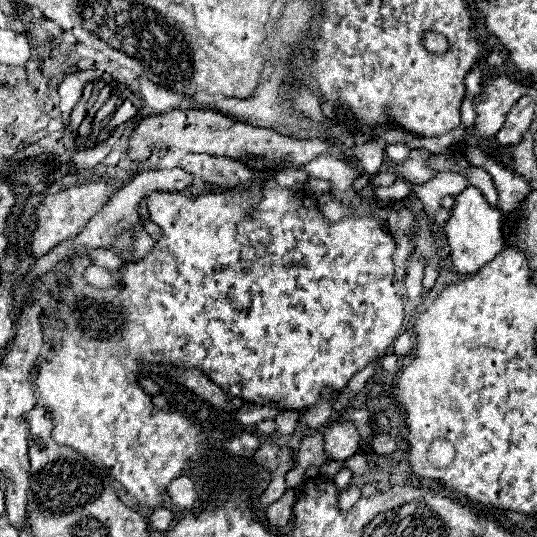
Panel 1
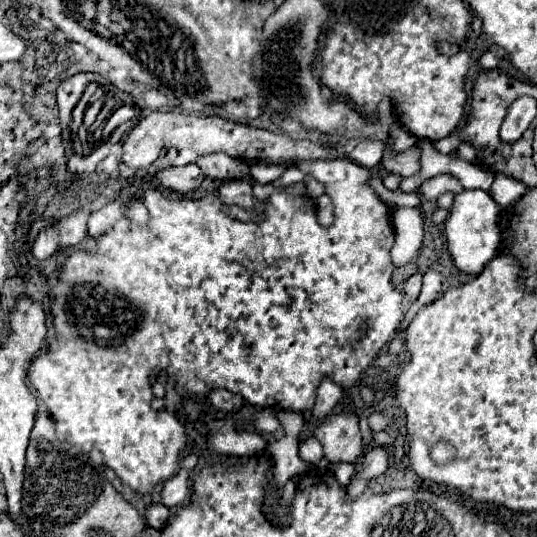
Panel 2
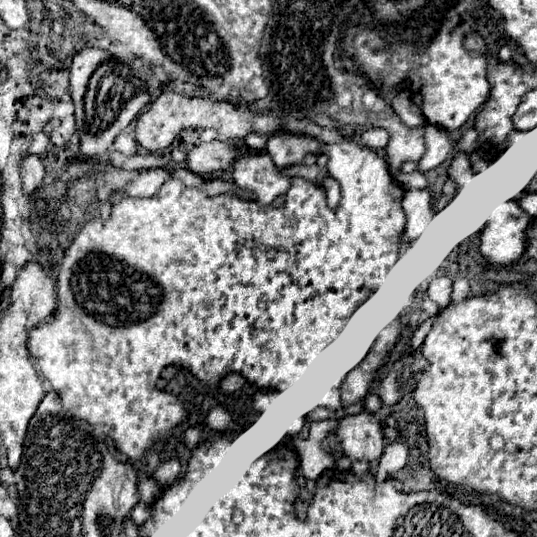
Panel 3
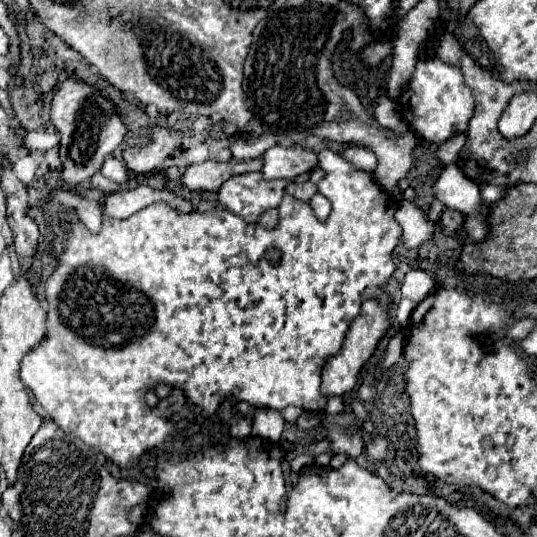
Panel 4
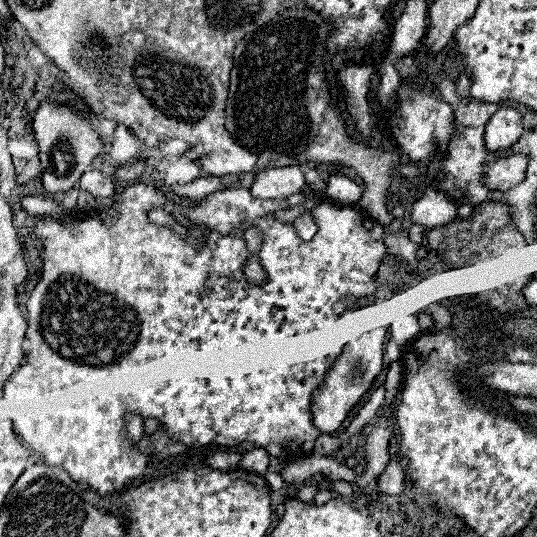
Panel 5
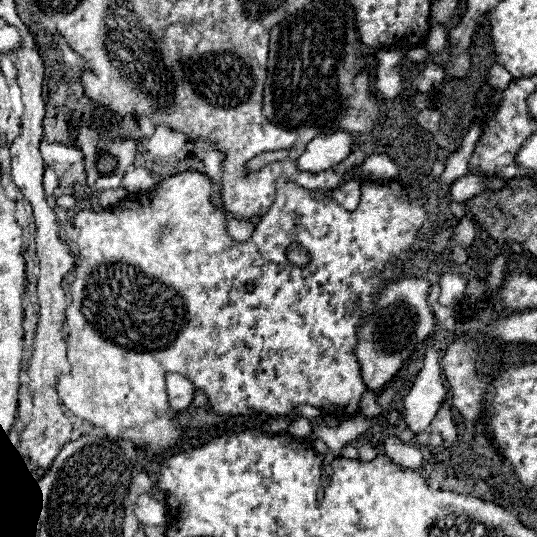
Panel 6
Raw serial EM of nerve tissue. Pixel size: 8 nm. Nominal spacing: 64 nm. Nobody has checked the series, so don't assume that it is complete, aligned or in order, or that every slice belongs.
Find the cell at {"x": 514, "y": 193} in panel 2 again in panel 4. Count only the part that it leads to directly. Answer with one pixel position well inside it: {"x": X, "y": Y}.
{"x": 489, "y": 193}

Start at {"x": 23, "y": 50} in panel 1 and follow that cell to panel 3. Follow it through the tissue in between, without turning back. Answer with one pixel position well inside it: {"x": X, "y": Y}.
{"x": 11, "y": 5}

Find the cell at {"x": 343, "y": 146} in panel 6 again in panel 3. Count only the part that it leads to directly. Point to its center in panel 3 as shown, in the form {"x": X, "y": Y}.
{"x": 287, "y": 149}

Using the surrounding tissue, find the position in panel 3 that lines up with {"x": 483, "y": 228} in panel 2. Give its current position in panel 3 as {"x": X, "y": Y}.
{"x": 514, "y": 238}

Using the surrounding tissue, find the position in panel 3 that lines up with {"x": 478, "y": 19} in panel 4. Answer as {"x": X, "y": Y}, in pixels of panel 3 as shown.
{"x": 500, "y": 13}

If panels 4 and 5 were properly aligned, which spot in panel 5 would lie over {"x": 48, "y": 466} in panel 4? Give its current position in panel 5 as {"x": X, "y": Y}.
{"x": 34, "y": 505}

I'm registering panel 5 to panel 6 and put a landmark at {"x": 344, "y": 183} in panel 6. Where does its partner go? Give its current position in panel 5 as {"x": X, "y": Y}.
{"x": 305, "y": 209}

